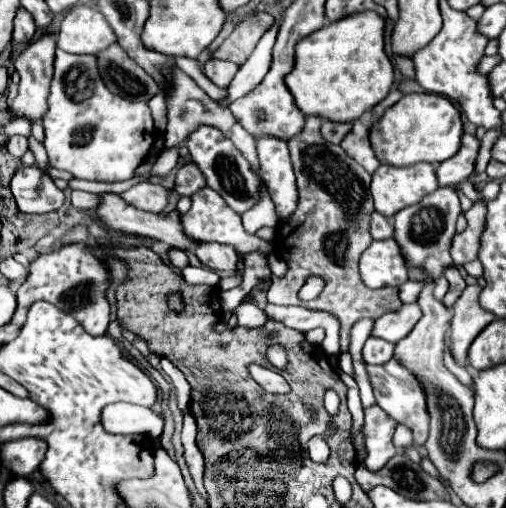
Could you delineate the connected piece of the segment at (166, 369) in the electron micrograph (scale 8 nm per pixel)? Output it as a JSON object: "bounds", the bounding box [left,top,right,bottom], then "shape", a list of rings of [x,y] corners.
{"bounds":[161,359,191,415],"shape":[[[161,359],[161,369],[163,369],[163,373],[171,379],[173,387],[175,387],[177,407],[179,407],[179,411],[185,415],[185,409],[187,409],[187,403],[189,403],[189,393],[191,393],[191,387],[189,387],[185,375],[183,375],[169,359]]]}

